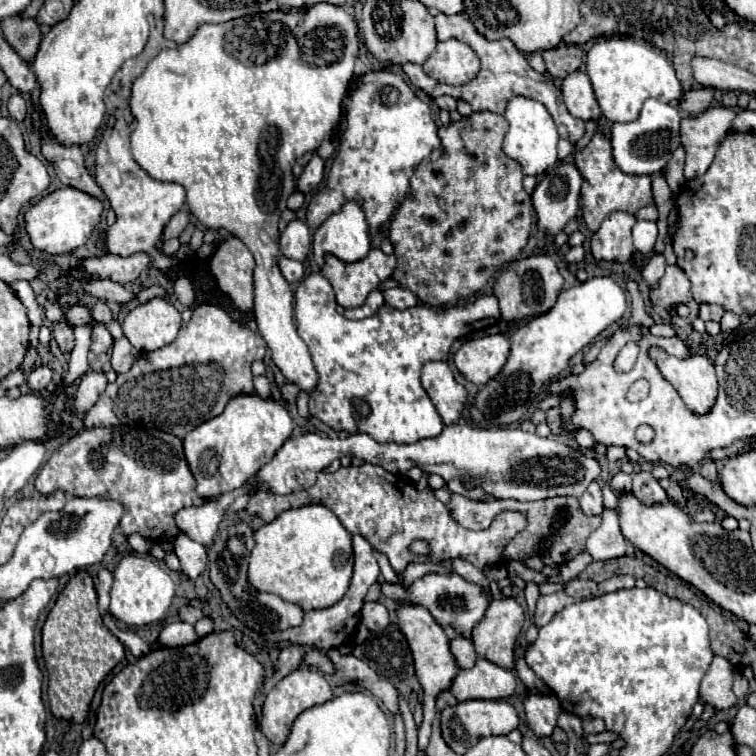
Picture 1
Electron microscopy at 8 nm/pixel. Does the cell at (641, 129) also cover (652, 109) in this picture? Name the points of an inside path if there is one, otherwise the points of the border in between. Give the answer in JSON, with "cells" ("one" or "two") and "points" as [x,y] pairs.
{"cells":"one","points":[[651,122]]}

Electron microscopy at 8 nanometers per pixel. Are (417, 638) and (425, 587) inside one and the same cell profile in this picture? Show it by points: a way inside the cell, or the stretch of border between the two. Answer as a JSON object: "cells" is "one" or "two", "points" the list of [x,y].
{"cells":"two","points":[[400,604],[425,607],[433,616],[433,619],[444,628]]}

